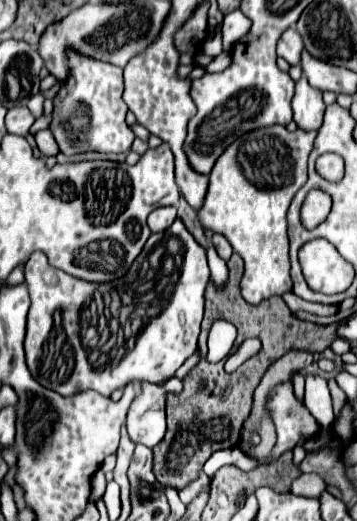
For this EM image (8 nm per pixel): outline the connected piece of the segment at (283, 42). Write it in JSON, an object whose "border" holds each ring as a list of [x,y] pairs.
{"border":[[[290,27],[282,33],[282,37],[278,39],[278,47],[276,47],[276,53],[278,57],[286,59],[290,65],[298,65],[300,63],[300,53],[302,53],[304,45],[302,45],[302,37],[300,33]]]}

